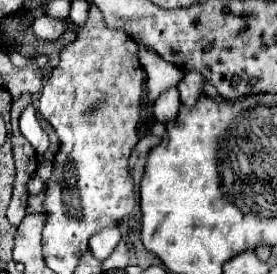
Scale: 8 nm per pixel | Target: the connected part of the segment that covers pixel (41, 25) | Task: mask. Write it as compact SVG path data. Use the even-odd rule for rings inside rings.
M41 16L33 22L33 30L39 38L57 40L61 34L65 34L69 30L69 20L57 20L51 16Z

